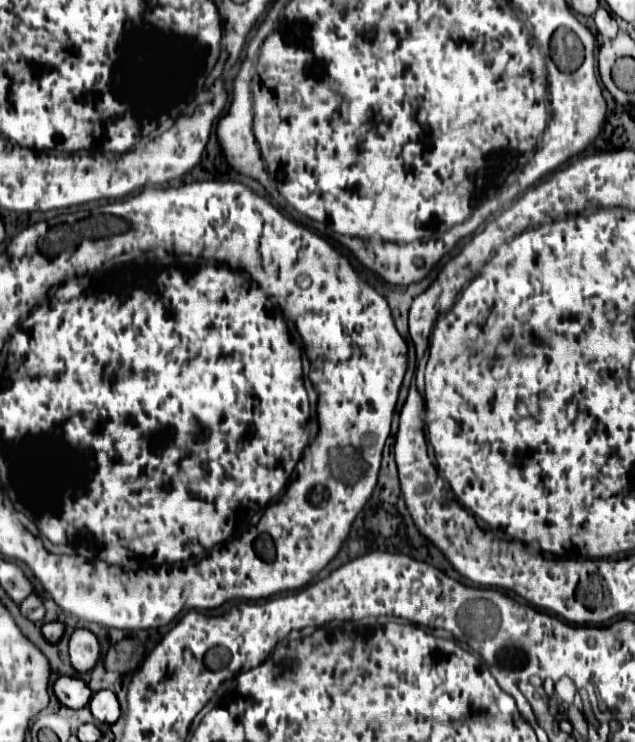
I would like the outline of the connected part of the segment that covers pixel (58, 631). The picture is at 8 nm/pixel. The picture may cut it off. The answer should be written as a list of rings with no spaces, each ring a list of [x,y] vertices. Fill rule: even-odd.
[[[49,622],[43,626],[43,636],[47,642],[59,642],[59,638],[63,636],[65,626],[61,622]]]

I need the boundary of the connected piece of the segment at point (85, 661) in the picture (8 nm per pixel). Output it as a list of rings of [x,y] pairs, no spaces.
[[[75,630],[71,640],[69,640],[69,656],[71,664],[77,672],[89,672],[95,668],[97,660],[101,654],[99,640],[93,632],[89,630]]]

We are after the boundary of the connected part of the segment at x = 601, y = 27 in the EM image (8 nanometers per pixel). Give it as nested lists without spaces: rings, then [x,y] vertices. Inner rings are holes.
[[[599,8],[599,10],[595,12],[593,20],[595,20],[597,32],[599,32],[603,38],[611,40],[611,38],[615,38],[615,36],[619,34],[619,26],[617,26],[617,22],[613,20],[613,16],[611,16],[605,8]]]

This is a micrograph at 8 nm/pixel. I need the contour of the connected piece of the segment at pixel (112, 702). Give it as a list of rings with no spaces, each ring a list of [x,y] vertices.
[[[111,690],[95,692],[91,702],[89,702],[89,708],[101,724],[115,724],[119,720],[119,714],[121,714],[117,696]]]

